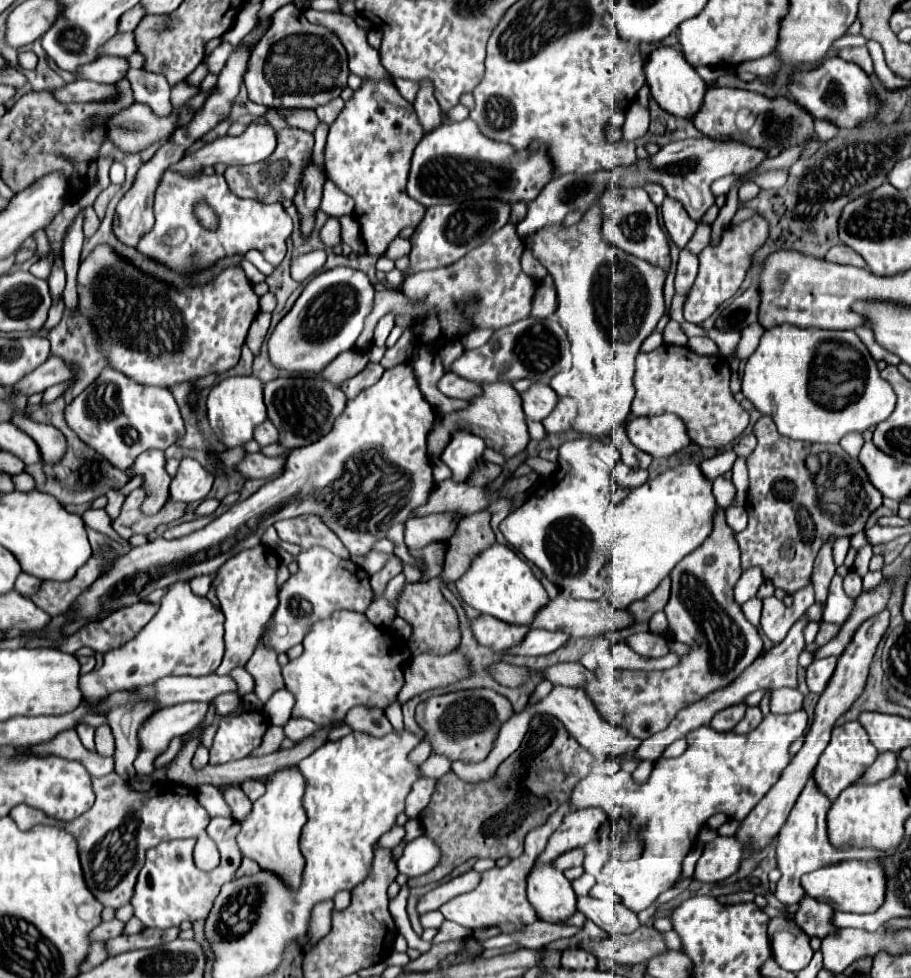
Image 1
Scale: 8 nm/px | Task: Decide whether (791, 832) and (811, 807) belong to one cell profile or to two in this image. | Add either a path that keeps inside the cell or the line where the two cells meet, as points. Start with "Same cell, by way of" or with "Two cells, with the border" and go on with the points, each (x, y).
Same cell, by way of (804, 821)

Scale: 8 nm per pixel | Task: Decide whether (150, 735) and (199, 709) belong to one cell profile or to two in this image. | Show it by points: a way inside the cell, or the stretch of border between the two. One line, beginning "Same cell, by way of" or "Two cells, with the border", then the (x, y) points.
Same cell, by way of (192, 718)

